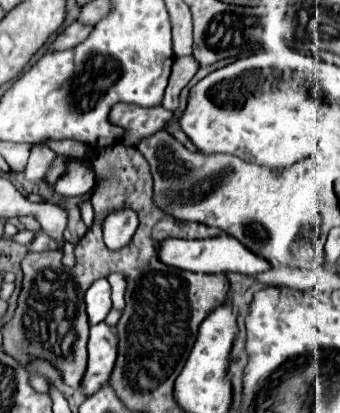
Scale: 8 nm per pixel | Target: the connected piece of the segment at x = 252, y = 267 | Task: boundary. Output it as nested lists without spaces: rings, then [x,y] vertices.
[[[222,234],[222,236],[214,236],[214,238],[204,238],[204,240],[176,240],[176,238],[168,238],[160,244],[160,252],[158,252],[160,260],[168,266],[180,268],[180,270],[190,270],[190,272],[200,272],[200,274],[228,274],[228,272],[238,272],[238,274],[256,274],[256,272],[264,272],[270,270],[272,264],[268,264],[268,260],[262,260],[260,256],[256,256],[254,252],[250,252],[248,248],[244,248],[236,238]]]

